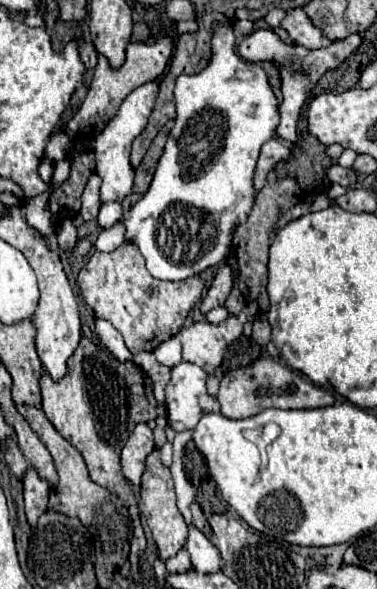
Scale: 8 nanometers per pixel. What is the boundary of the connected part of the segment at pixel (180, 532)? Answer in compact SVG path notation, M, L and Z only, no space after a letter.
M153 449L153 453L147 457L147 465L145 465L145 473L141 479L140 501L138 508L142 517L145 517L145 523L151 529L151 535L155 539L157 551L159 551L159 559L169 559L173 557L187 539L187 531L189 527L185 525L177 503L175 503L175 491L173 491L173 479L171 479L171 471L161 463L159 459L159 449Z

